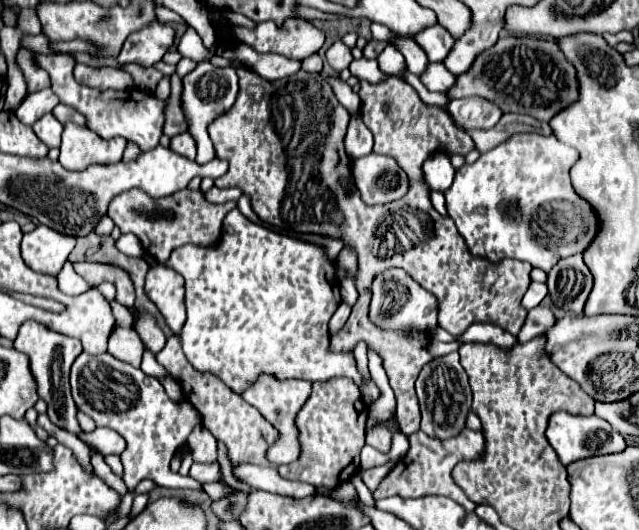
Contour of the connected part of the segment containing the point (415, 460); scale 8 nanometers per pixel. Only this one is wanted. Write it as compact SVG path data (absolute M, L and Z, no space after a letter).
M465 428L459 436L455 436L451 440L437 440L437 438L429 438L423 432L415 432L413 436L409 436L409 442L411 442L409 454L401 462L395 464L393 472L389 472L385 476L385 480L373 492L373 498L375 500L377 498L389 498L389 496L420 498L429 496L429 494L439 494L439 496L447 496L447 498L459 502L465 510L473 512L475 510L475 504L453 482L451 470L461 460L477 460L477 458L483 456L483 452L485 452L485 438L483 438L483 434Z

